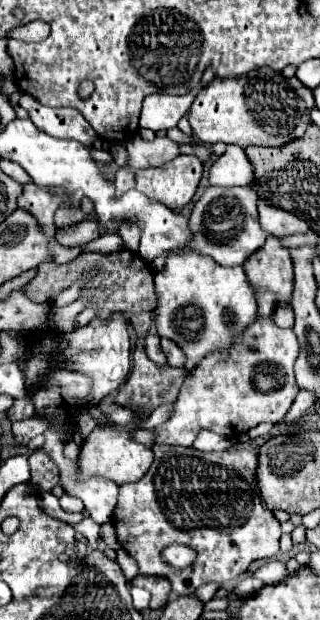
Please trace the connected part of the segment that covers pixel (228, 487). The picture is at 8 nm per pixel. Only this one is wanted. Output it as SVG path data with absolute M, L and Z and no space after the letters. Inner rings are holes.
M155 446L153 448L155 452L155 460L149 468L149 472L139 480L139 482L133 482L133 484L123 484L119 486L119 500L117 500L117 508L113 512L113 524L115 524L115 530L117 530L117 540L121 542L121 546L137 560L139 564L139 570L143 576L159 576L159 578L167 578L173 586L173 592L179 594L179 596L185 596L185 594L193 594L201 584L207 584L207 582L227 582L227 580L233 580L241 574L245 574L249 570L249 564L255 562L255 560L263 560L263 558L275 558L279 554L279 538L281 538L281 524L279 520L273 516L273 512L265 506L263 498L261 498L261 492L257 488L257 480L255 480L255 468L257 468L257 456L253 452L247 452L247 450L225 450L225 452L199 452L195 448L181 448L181 446ZM169 544L183 544L183 546L191 546L195 552L197 552L197 558L195 562L189 566L189 568L173 568L169 566L163 558L161 558L161 552L165 550L165 546Z

